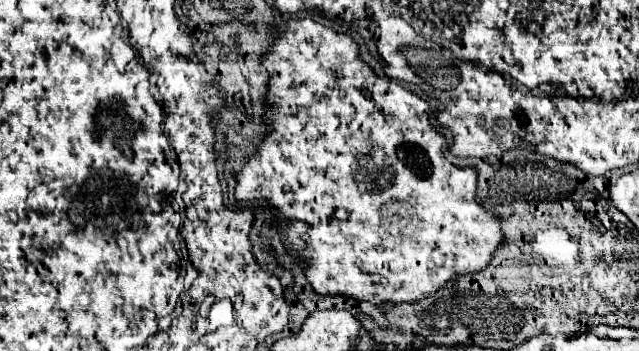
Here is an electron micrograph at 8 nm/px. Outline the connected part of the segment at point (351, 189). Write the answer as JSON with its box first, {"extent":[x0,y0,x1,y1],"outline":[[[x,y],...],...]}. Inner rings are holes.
{"extent":[236,17,502,305],"outline":[[[308,17],[300,19],[300,21],[294,19],[294,27],[288,27],[288,29],[278,33],[278,37],[276,37],[272,49],[266,53],[266,59],[264,59],[262,65],[270,73],[268,101],[276,107],[276,109],[266,113],[268,125],[272,127],[272,131],[262,141],[256,155],[252,155],[250,163],[242,171],[236,173],[236,179],[238,179],[236,199],[238,201],[252,201],[252,199],[264,197],[274,207],[282,209],[282,215],[288,215],[290,219],[306,221],[306,223],[312,225],[312,229],[306,233],[306,247],[302,251],[298,251],[298,255],[310,263],[310,269],[306,271],[306,279],[314,287],[316,293],[348,295],[348,297],[354,297],[354,299],[376,303],[376,305],[382,303],[382,301],[414,303],[416,299],[430,295],[436,289],[440,289],[454,275],[472,273],[472,271],[484,269],[488,265],[496,245],[502,241],[498,215],[484,211],[476,203],[476,171],[470,169],[470,167],[460,169],[460,167],[452,165],[442,155],[444,137],[430,125],[428,115],[430,115],[432,109],[422,97],[400,87],[398,83],[380,79],[362,59],[358,59],[358,47],[348,35],[336,33],[336,31],[332,31],[332,29],[312,21]]]}

